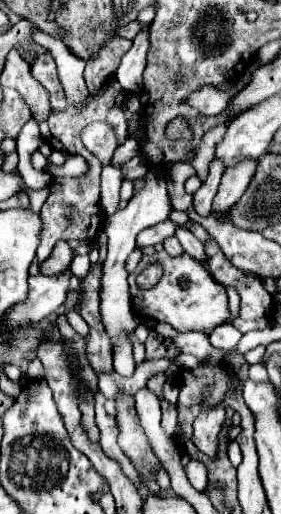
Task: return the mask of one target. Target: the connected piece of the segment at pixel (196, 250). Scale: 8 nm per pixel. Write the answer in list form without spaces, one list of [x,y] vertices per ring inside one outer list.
[[[185,226],[179,228],[175,236],[179,238],[181,246],[185,248],[185,252],[187,252],[189,256],[193,256],[193,258],[195,258],[197,262],[201,262],[205,268],[209,268],[209,266],[207,266],[207,256],[205,256],[205,246],[203,246],[203,242],[199,242],[199,240],[191,234],[189,228],[185,228]]]

